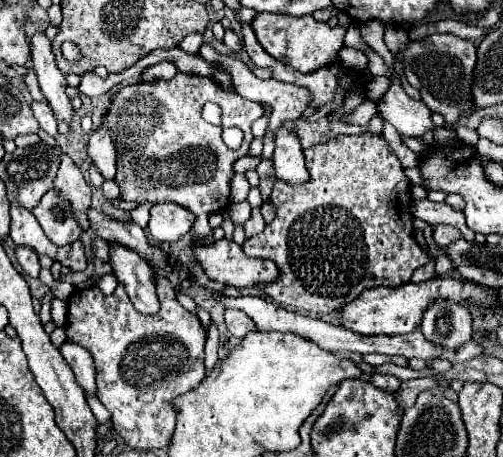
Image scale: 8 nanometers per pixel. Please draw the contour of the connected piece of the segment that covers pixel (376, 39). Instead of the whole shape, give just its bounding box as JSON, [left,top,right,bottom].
[361,21,393,69]

